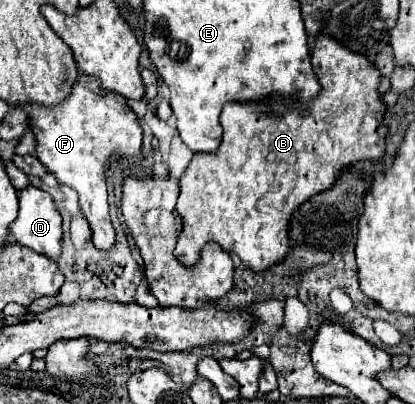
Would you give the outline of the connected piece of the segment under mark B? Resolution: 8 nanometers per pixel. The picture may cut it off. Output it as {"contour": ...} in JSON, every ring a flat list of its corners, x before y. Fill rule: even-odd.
{"contour":[[329,36,315,40,313,70,321,82,321,94,309,104,295,104,283,110,279,100,269,104,227,104,221,114,223,140,219,152,195,154,189,168,181,176,181,194,177,212,183,218,183,232,175,246,175,256,187,268,193,268,201,258,205,244,215,242,225,252,239,256,239,260,253,272,261,272,281,264,291,252,289,224,293,212,309,198,329,190,341,172,359,160,379,160,385,154,387,126,383,124,385,104,379,98,379,70,365,58,351,54,341,44,333,44]]}

